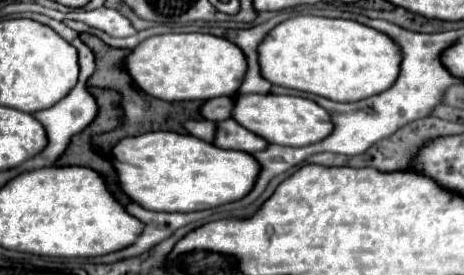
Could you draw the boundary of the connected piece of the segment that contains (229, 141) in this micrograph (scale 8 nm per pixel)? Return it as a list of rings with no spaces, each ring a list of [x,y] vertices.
[[[227,118],[225,122],[217,124],[213,144],[219,146],[219,148],[241,150],[241,152],[249,152],[249,154],[257,152],[257,150],[263,150],[267,146],[267,142],[263,138],[259,138],[257,134],[239,126],[233,118]]]

